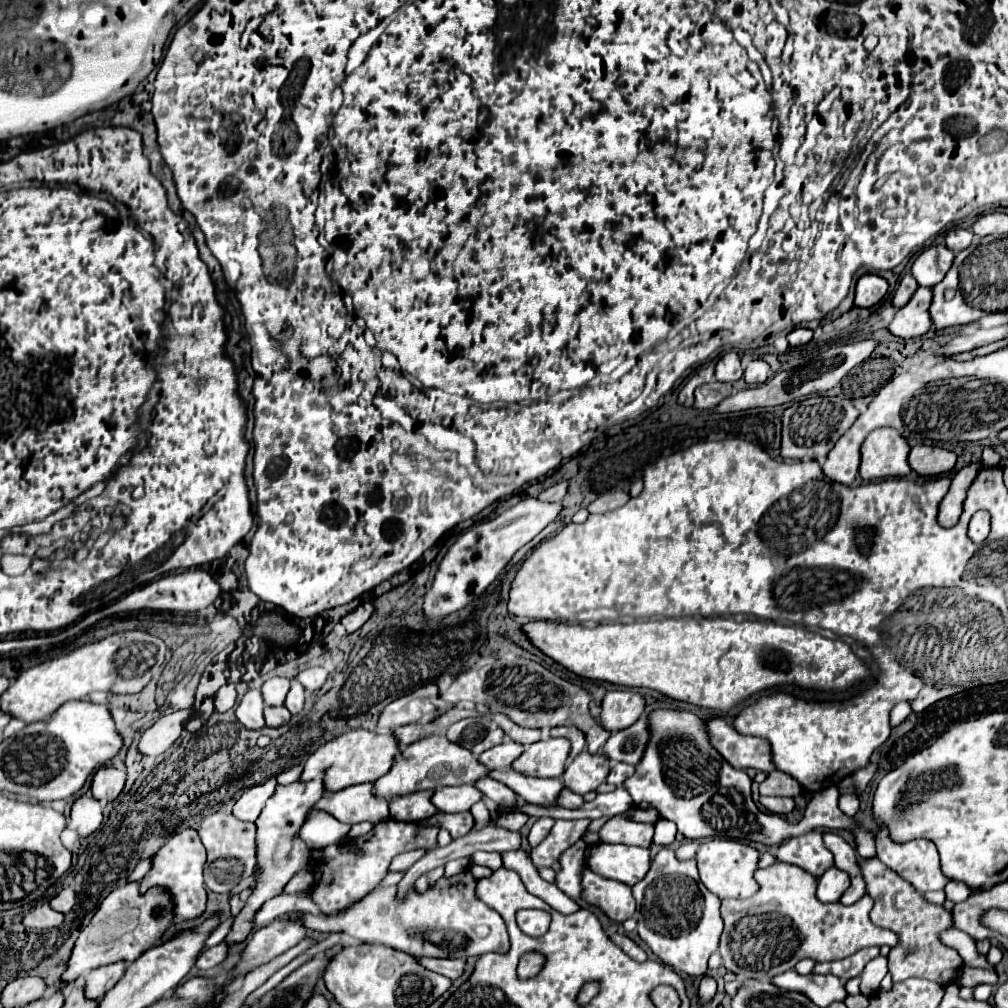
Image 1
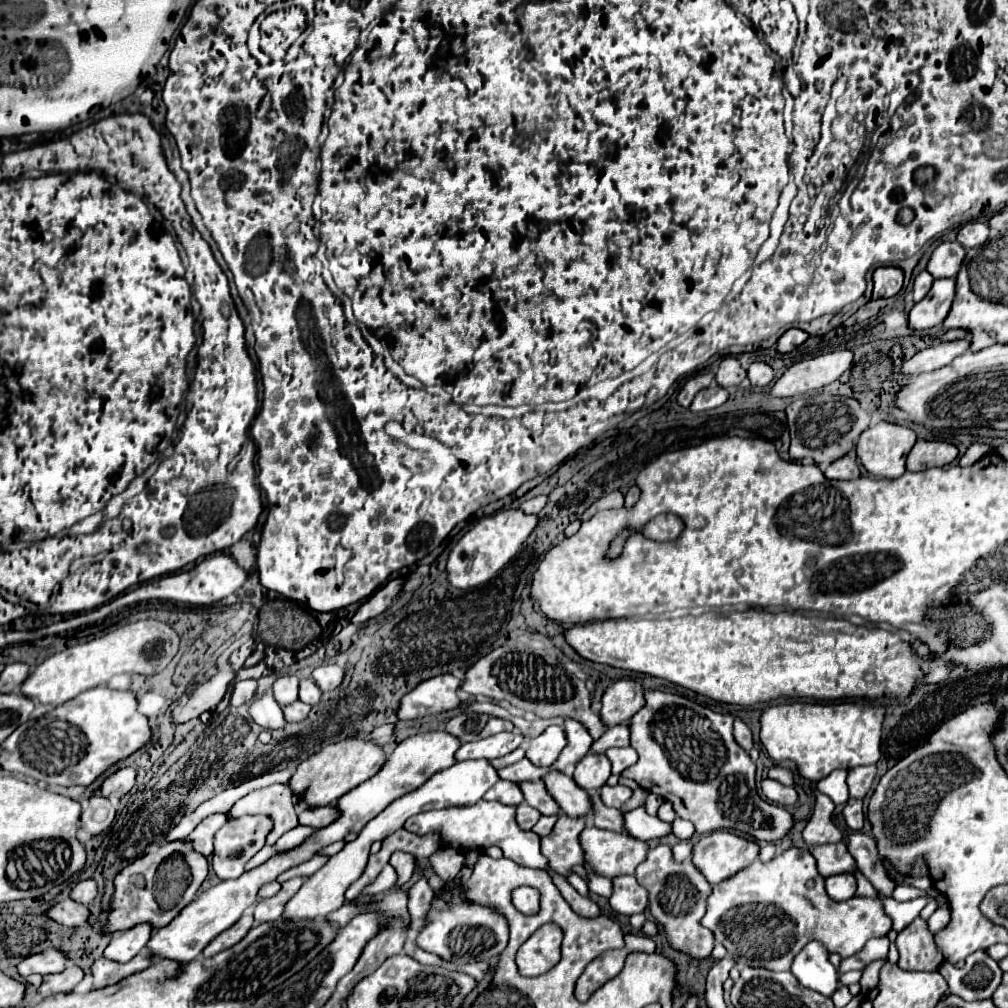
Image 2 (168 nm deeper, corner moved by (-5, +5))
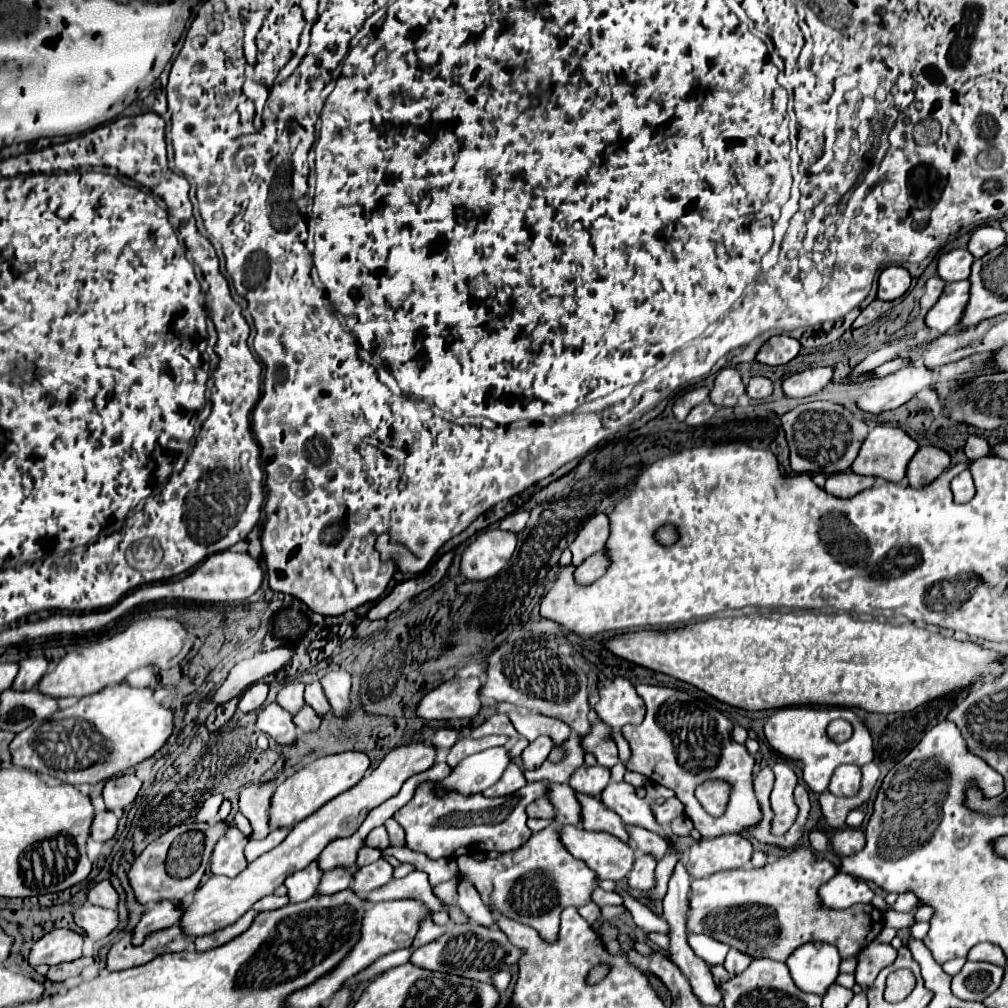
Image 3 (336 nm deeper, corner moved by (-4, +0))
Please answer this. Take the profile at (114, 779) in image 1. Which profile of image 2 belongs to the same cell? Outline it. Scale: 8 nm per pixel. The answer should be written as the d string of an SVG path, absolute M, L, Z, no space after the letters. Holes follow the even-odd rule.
M122 767L108 775L102 783L102 797L106 799L122 799L134 785L136 771L132 767Z

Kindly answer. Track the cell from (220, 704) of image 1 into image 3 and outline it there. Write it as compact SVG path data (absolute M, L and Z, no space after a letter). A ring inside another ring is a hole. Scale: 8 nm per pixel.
M255 682L253 686L249 686L241 700L239 700L239 710L241 712L255 712L263 706L265 698L267 698L267 692L269 692L269 686L265 682Z

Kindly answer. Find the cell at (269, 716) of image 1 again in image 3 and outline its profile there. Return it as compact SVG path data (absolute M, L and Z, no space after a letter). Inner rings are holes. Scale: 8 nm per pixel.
M303 706L295 716L293 722L297 724L297 728L301 728L303 732L315 732L321 726L321 718L317 716L317 712L311 706Z

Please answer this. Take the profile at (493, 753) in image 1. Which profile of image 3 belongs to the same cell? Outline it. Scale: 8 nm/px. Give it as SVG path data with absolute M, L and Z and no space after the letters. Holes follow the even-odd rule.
M485 736L485 738L479 738L479 740L475 740L475 738L461 738L451 748L451 752L447 756L447 764L455 768L463 758L467 758L467 756L471 756L475 752L487 750L491 746L505 746L507 740L509 738L505 738L505 736Z

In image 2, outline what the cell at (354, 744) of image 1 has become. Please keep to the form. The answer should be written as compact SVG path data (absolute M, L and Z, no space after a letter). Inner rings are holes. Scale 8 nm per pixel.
M348 737L346 741L326 745L324 749L316 751L306 761L302 761L290 779L290 789L296 795L302 793L302 797L304 797L302 803L306 803L310 807L330 805L330 803L338 801L338 797L346 795L348 791L352 791L354 787L364 783L366 779L374 777L378 773L378 769L382 769L384 763L386 763L384 749L376 741Z

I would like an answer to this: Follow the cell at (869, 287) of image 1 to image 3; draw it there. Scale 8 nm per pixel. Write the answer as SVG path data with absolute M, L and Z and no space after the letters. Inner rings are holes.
M901 266L885 268L879 276L879 300L897 300L901 298L911 286L911 274Z

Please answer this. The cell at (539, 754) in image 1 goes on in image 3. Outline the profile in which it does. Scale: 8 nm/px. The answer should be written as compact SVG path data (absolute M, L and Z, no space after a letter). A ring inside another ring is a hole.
M539 736L537 740L533 740L523 752L521 752L521 762L523 762L523 770L535 770L539 768L549 752L553 748L553 740L549 736Z

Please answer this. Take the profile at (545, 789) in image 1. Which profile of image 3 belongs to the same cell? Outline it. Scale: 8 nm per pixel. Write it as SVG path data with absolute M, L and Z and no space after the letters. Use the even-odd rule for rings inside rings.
M577 794L577 800L581 802L581 816L583 816L583 828L585 830L601 830L617 836L623 842L629 842L629 832L621 818L613 814L613 810L607 810L601 800L585 794Z

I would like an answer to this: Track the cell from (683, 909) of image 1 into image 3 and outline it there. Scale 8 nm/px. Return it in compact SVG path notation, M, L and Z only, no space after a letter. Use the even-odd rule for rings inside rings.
M637 854L633 868L627 876L629 888L637 888L637 890L649 890L655 886L655 866L657 860L649 854Z

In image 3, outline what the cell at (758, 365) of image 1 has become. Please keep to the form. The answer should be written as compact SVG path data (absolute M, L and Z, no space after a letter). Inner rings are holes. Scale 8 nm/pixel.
M761 376L751 378L751 382L749 382L749 386L747 386L747 396L749 396L749 398L769 398L771 394L773 394L773 384L771 384L771 380L761 378Z

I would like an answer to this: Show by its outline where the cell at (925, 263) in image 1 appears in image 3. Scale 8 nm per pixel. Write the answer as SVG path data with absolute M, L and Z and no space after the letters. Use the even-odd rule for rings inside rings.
M951 250L945 252L939 258L939 268L937 274L945 280L945 282L957 282L957 280L967 280L971 274L971 264L973 264L973 256L969 254L969 250Z

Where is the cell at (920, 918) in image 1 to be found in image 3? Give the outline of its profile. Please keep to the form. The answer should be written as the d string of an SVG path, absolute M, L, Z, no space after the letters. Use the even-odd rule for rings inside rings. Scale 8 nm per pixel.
M859 828L835 830L831 836L831 846L833 846L833 852L839 857L855 854L865 846L865 834Z

